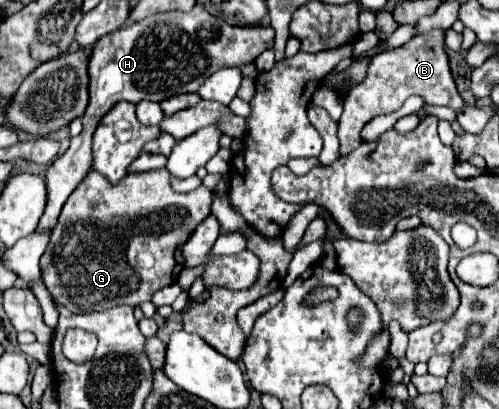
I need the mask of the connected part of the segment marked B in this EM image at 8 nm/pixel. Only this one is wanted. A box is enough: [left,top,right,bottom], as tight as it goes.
[338,28,465,156]

